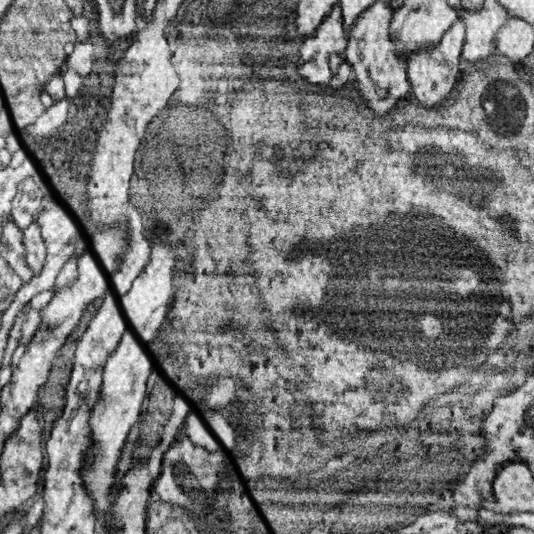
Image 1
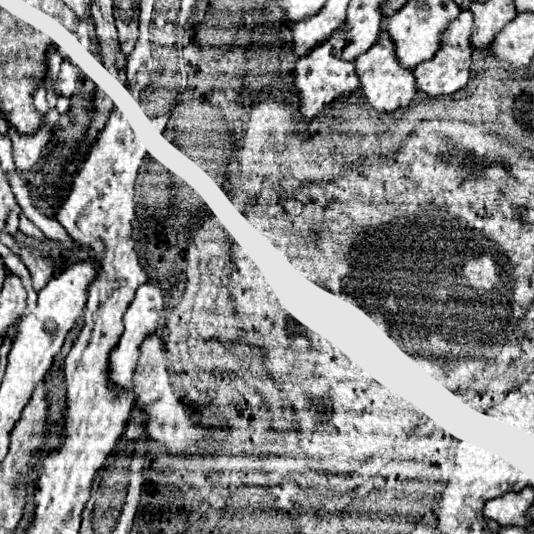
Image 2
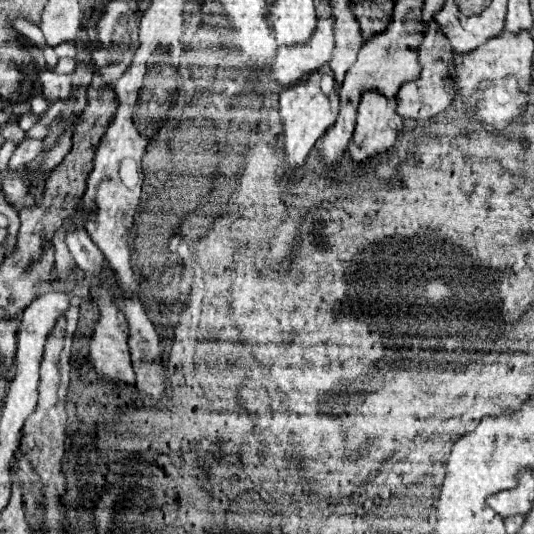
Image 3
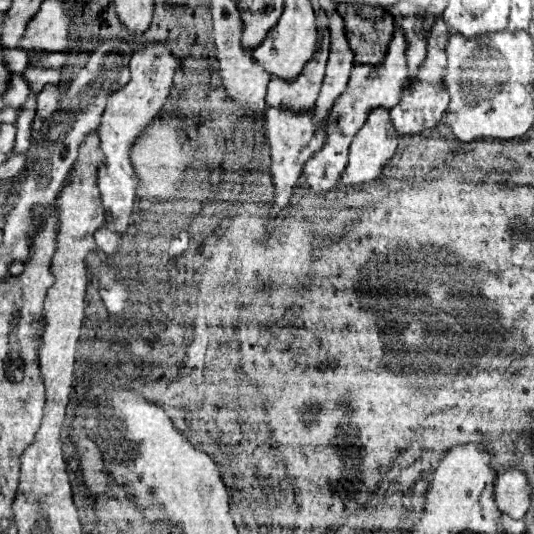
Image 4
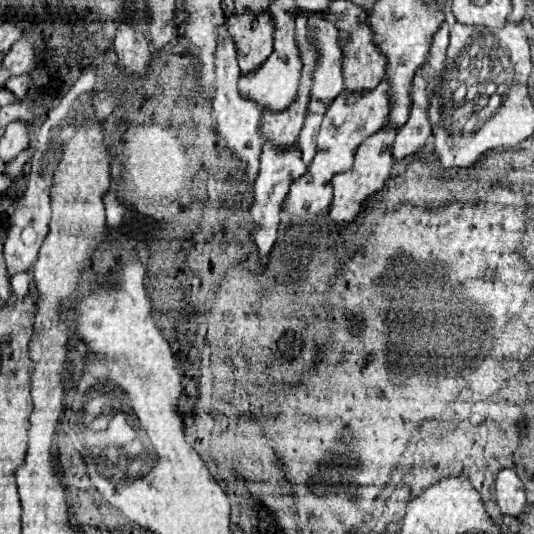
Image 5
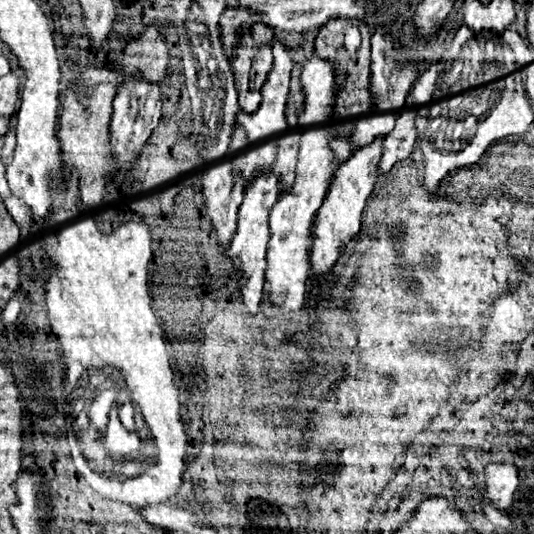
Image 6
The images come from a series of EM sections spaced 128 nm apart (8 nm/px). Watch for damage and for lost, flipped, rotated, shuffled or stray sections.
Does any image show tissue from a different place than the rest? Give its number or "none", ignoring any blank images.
none

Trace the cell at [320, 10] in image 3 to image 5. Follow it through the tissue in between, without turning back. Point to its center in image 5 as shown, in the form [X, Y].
[283, 128]

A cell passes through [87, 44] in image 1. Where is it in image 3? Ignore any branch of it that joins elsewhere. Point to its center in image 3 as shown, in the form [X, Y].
[57, 87]

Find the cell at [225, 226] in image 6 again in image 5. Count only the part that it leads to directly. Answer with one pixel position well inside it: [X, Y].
[239, 121]

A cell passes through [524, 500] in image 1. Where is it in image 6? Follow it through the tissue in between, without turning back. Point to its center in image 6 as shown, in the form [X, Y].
[502, 479]

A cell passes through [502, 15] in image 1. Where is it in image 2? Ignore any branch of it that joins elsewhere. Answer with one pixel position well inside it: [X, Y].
[492, 15]

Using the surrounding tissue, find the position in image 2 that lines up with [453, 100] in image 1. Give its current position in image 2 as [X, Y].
[467, 85]

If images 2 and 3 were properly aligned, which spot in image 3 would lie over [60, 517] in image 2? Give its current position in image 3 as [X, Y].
[72, 503]

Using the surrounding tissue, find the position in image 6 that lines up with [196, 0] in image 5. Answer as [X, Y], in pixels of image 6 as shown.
[201, 12]

